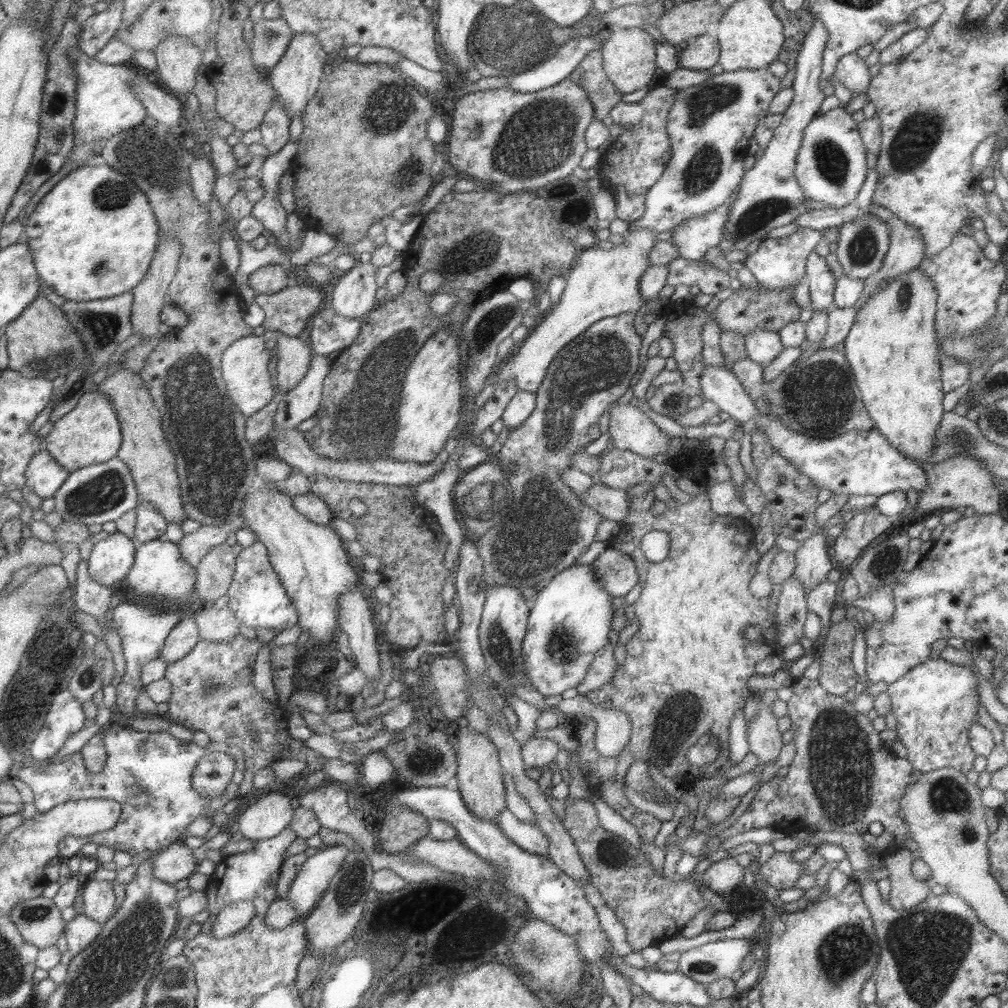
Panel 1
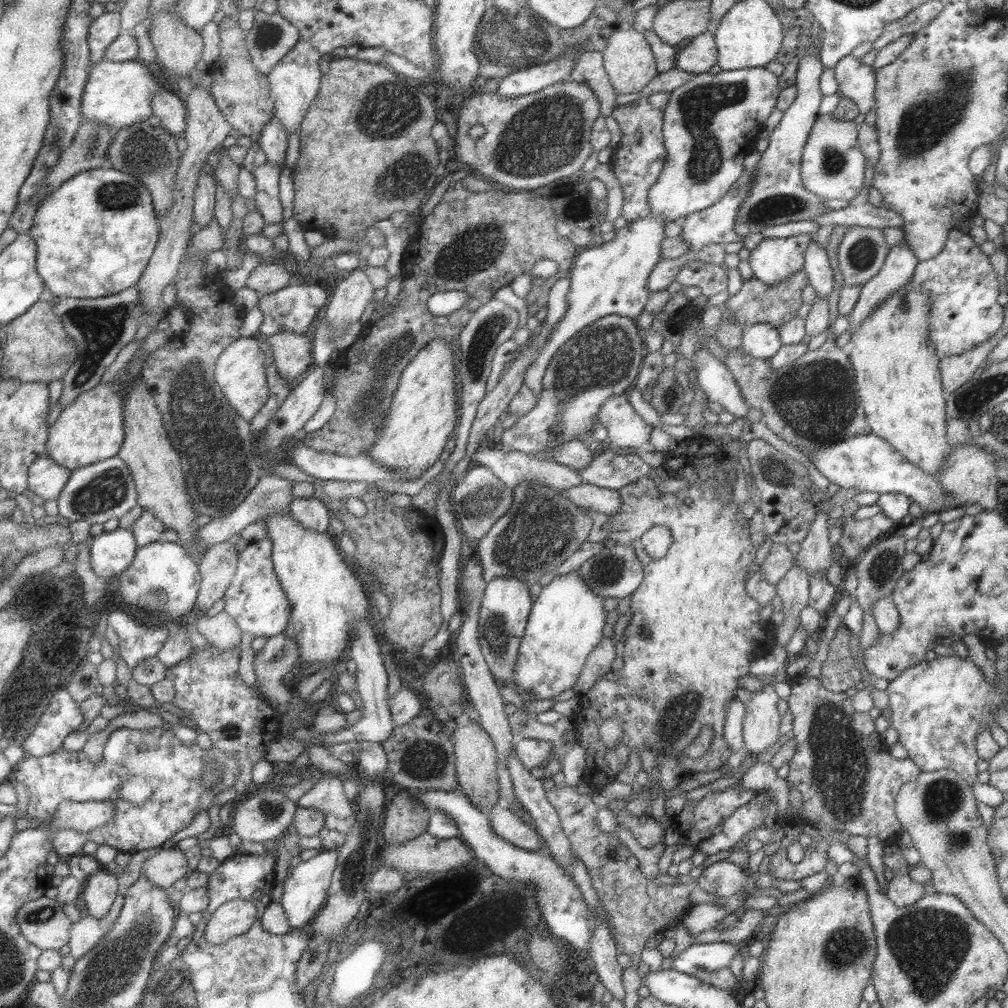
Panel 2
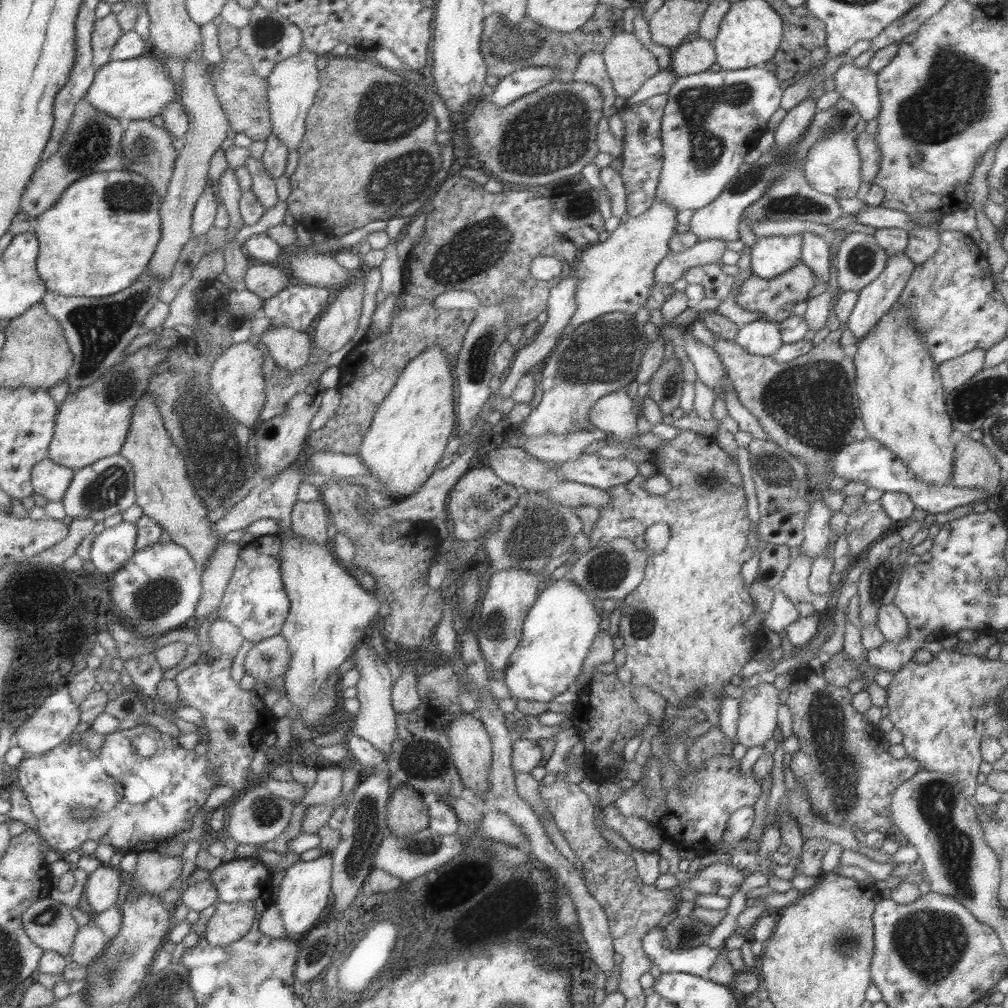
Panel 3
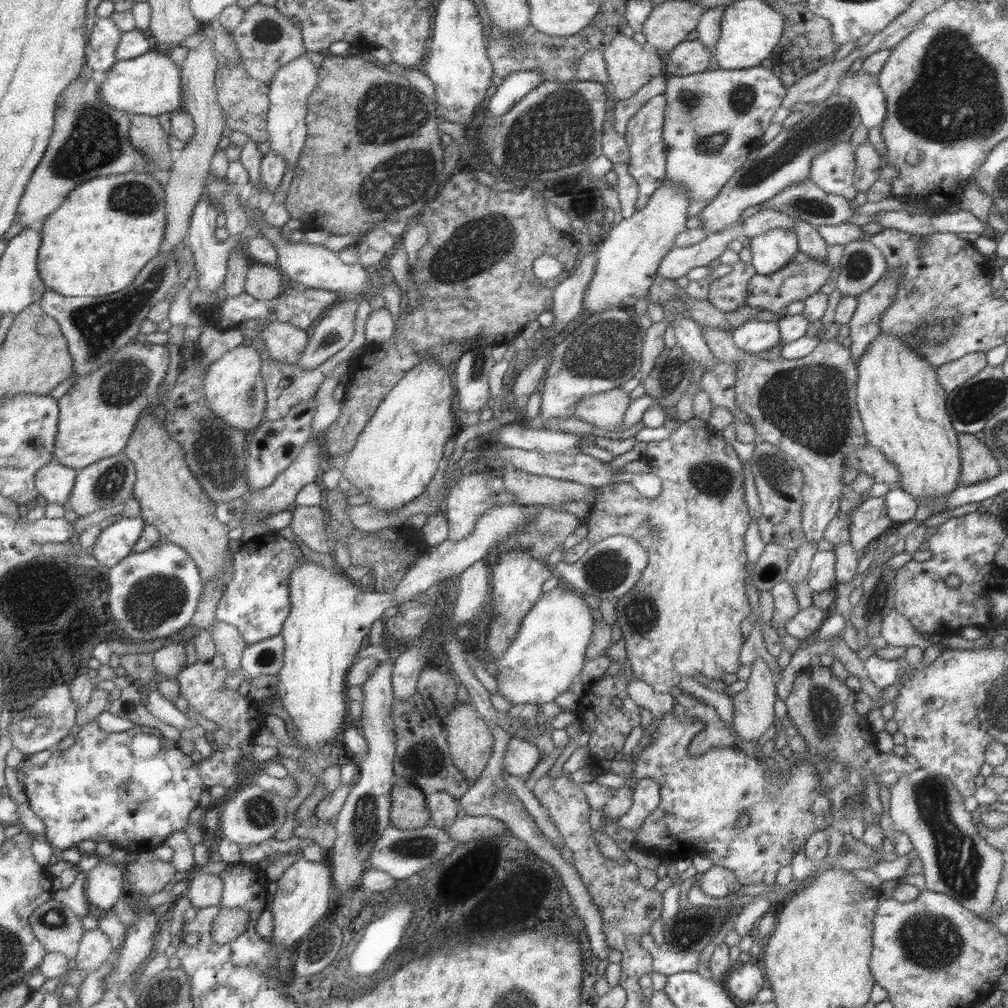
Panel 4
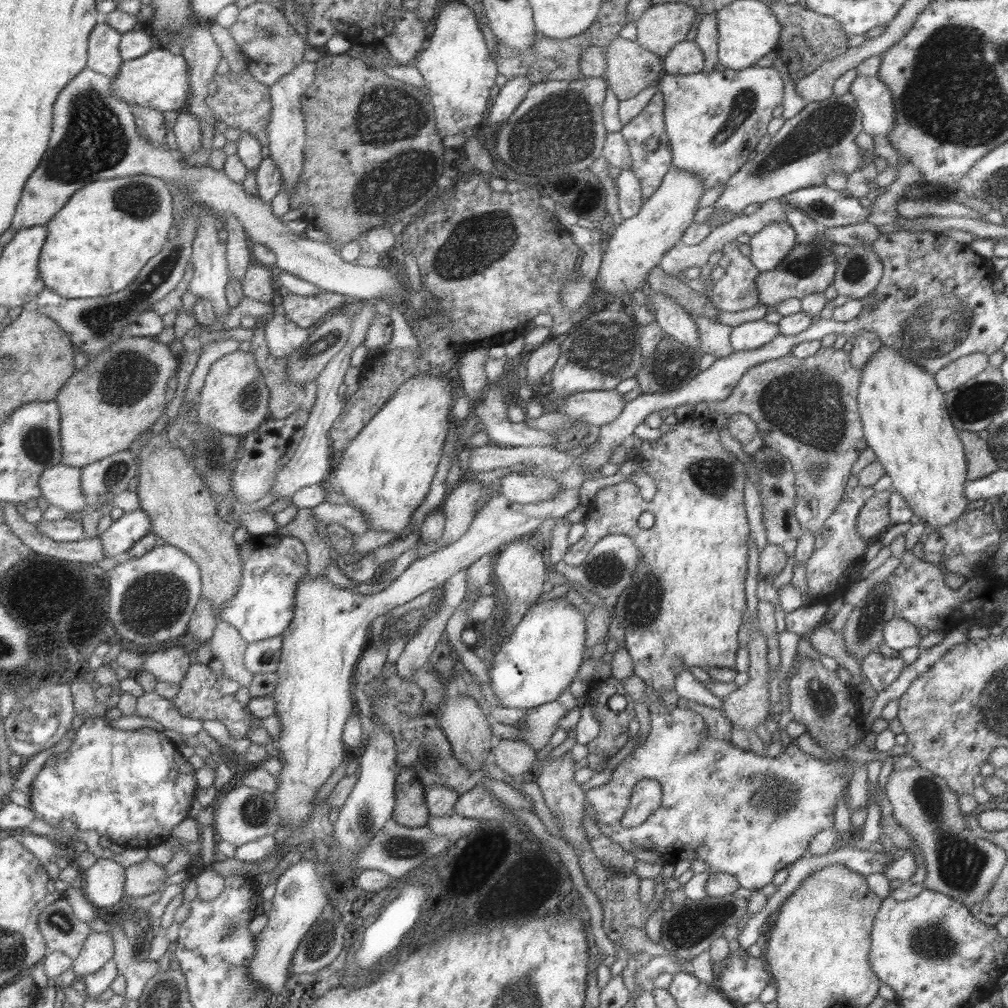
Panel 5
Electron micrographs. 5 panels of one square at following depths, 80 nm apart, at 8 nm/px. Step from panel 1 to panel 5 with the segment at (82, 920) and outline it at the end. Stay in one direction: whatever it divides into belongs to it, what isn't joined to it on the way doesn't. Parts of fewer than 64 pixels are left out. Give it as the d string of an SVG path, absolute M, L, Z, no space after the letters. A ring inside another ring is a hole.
M93 931L85 941L85 946L74 962L75 975L86 977L98 972L116 955L116 946L110 934Z

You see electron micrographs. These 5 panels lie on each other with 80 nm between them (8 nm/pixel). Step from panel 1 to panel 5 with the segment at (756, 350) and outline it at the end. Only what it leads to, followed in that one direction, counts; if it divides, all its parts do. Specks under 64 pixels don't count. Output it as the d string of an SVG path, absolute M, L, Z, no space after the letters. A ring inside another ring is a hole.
M765 319L743 322L732 328L729 346L734 352L753 351L771 342L778 334L778 326Z

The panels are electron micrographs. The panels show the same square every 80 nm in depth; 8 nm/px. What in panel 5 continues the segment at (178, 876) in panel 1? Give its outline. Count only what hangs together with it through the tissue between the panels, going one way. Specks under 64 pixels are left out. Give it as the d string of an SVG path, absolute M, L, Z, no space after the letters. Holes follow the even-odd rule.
M151 857L126 868L127 898L149 896L157 892L169 878L168 867L156 863Z

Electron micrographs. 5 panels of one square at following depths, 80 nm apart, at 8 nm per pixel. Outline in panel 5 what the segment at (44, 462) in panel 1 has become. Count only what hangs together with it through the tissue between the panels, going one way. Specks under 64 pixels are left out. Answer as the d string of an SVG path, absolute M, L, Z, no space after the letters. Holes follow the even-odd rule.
M64 462L48 468L40 480L42 496L51 505L61 506L68 513L89 509L84 495L83 469Z

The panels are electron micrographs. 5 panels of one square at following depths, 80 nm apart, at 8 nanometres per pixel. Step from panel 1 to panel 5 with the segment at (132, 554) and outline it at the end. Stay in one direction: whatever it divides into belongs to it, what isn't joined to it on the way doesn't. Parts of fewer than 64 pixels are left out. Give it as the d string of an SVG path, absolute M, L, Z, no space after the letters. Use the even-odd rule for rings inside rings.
M143 509L124 513L99 537L107 558L122 559L134 544L147 536L152 528L151 514Z

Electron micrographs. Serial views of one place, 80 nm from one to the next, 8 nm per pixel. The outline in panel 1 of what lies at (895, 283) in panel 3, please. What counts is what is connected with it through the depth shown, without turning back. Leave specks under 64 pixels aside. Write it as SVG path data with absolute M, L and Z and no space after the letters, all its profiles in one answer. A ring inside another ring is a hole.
M871 205L870 212L888 226L888 249L880 269L869 274L863 282L862 294L856 300L854 309L859 308L870 294L885 286L889 280L918 267L924 258L923 240L913 228L909 228L909 224L881 206Z

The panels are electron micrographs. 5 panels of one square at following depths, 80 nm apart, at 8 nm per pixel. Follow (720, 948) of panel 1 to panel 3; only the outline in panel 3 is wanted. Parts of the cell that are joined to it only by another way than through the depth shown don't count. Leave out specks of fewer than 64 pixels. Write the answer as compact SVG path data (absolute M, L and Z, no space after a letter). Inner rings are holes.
M659 929L647 932L642 938L642 949L660 972L685 972L695 976L704 976L715 963L720 948L710 948L707 944L673 952L660 945L663 936Z

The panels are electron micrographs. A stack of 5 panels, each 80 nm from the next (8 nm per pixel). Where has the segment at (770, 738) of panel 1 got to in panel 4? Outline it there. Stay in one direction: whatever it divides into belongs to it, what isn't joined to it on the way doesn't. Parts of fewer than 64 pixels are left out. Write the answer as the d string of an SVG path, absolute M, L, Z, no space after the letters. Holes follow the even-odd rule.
M757 657L749 666L751 674L746 682L746 688L736 692L731 698L731 710L733 710L732 728L739 739L745 742L757 741L767 729L773 725L773 705L778 700L775 693L775 683L772 680L771 672L765 661Z

